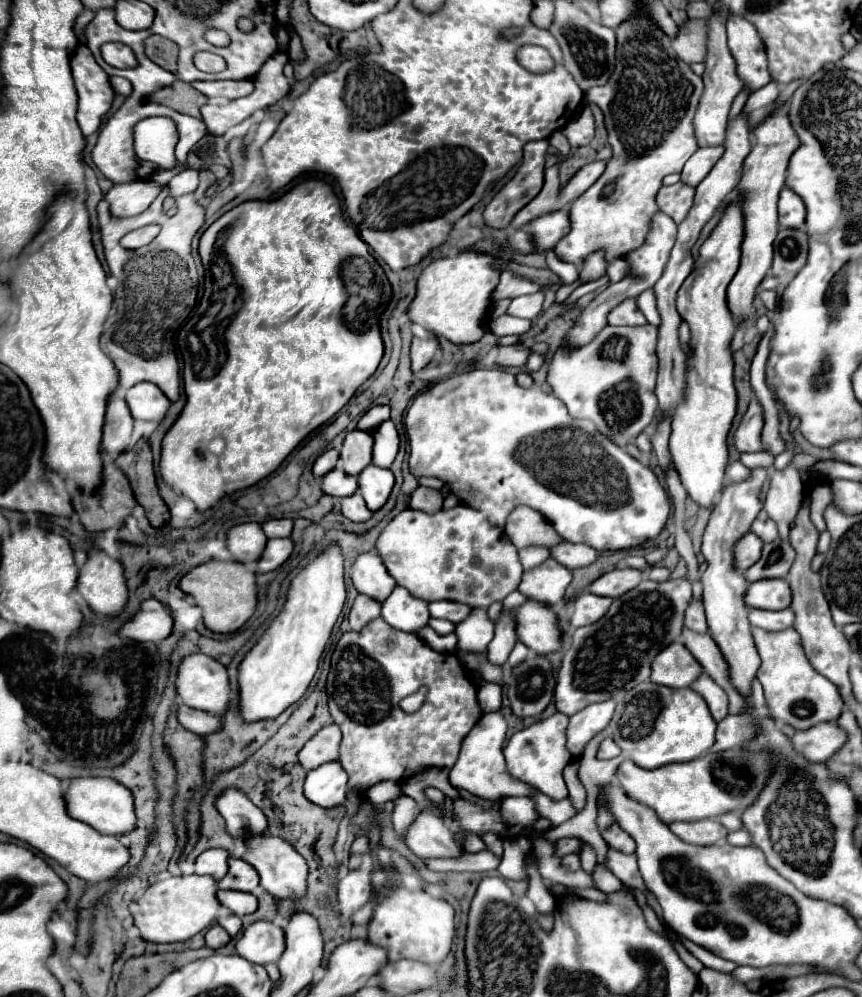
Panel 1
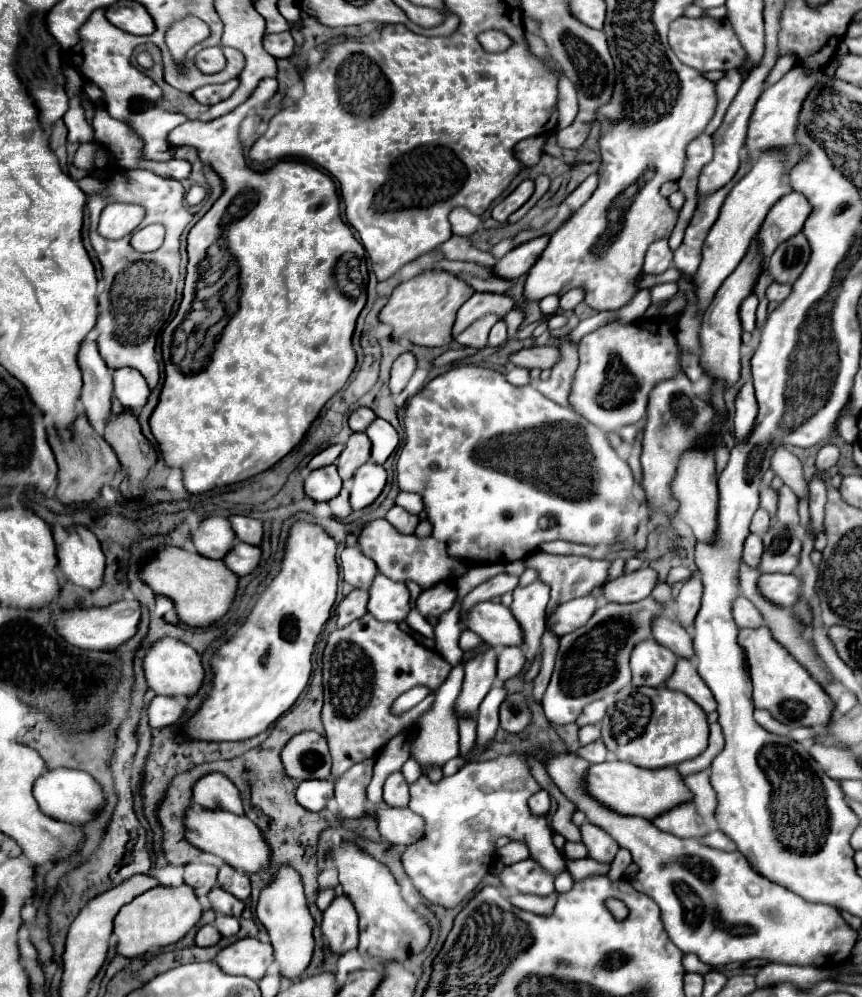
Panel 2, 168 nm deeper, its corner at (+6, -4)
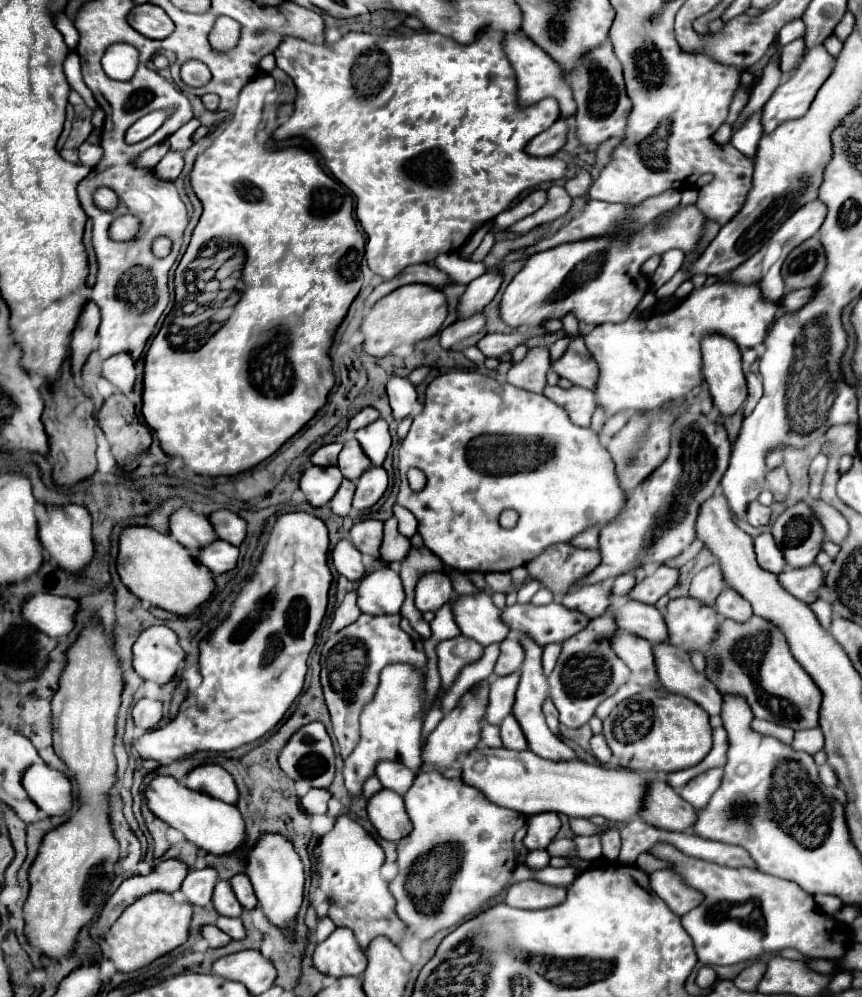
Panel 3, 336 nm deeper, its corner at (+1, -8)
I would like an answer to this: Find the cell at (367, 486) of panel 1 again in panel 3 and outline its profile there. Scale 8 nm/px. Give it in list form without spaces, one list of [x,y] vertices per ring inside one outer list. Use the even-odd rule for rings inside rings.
[[[371,466],[359,480],[357,480],[357,490],[353,498],[353,508],[355,510],[369,510],[387,490],[389,476],[383,466]]]

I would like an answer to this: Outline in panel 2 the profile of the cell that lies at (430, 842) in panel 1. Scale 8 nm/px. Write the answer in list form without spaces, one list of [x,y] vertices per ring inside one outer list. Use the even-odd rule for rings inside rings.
[[[392,806],[376,808],[378,832],[392,844],[410,846],[424,836],[424,820],[410,808],[398,810]]]

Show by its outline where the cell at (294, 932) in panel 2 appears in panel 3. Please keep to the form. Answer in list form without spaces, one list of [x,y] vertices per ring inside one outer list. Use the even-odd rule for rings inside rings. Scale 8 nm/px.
[[[265,834],[265,838],[257,842],[257,846],[247,854],[245,874],[251,878],[251,884],[255,888],[255,894],[265,918],[277,930],[281,930],[281,934],[291,942],[295,938],[293,924],[301,910],[303,890],[305,890],[303,862],[293,850],[293,844],[287,838],[281,838],[279,834]]]

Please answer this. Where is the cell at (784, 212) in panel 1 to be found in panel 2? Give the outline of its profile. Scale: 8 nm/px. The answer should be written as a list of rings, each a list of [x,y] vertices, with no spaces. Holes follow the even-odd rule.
[[[792,192],[784,198],[780,198],[780,202],[776,202],[772,206],[772,210],[768,212],[768,216],[766,216],[766,220],[764,220],[764,224],[758,232],[758,240],[760,240],[760,246],[762,246],[760,248],[762,272],[758,274],[758,278],[756,278],[758,282],[754,286],[754,294],[760,300],[760,308],[756,310],[758,328],[762,328],[762,324],[766,322],[766,308],[768,308],[766,288],[772,282],[772,278],[768,274],[768,258],[776,250],[776,246],[780,246],[780,242],[786,242],[788,238],[796,236],[802,230],[810,212],[812,212],[812,206],[804,198],[804,194]]]

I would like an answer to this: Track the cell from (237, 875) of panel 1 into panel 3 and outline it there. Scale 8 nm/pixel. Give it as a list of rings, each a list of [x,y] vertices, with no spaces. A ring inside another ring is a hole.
[[[235,874],[231,880],[231,888],[237,896],[237,900],[241,902],[243,908],[255,908],[257,906],[257,898],[255,898],[255,890],[253,890],[253,884],[249,880],[249,876],[245,874]]]

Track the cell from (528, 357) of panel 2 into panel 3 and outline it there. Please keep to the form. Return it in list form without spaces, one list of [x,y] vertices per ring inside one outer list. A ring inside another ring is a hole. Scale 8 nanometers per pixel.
[[[569,313],[562,318],[562,323],[566,336],[572,338],[573,342],[569,344],[567,352],[551,364],[551,370],[557,376],[567,378],[571,384],[587,386],[589,390],[593,390],[593,382],[597,378],[597,364],[593,362],[589,350],[585,348],[584,337],[579,332],[578,321],[572,313]]]

